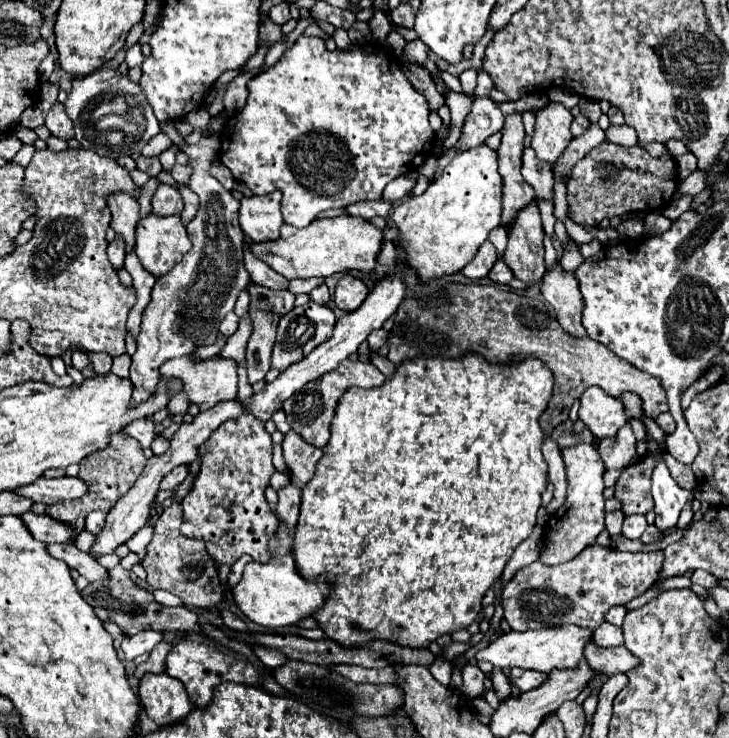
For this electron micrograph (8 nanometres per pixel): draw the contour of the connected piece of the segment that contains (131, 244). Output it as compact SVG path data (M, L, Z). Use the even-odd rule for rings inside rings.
M112 195L110 211L114 211L110 227L126 241L126 253L132 253L136 247L136 225L140 221L138 201L130 199L130 195Z

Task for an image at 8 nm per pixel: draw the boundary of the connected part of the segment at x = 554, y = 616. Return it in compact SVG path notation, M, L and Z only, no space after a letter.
M590 545L570 563L546 565L540 559L522 567L502 591L504 619L514 631L578 625L596 631L612 605L626 605L652 587L664 563L664 551L622 553L614 547Z

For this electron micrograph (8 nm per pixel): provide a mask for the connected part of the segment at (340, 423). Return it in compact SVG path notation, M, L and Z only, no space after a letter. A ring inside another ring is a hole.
M468 353L458 359L406 359L380 387L350 387L340 397L330 423L332 435L324 447L322 459L316 463L314 477L304 487L292 549L298 571L308 581L328 581L334 587L334 593L328 597L326 605L314 615L330 639L344 647L358 647L372 639L388 639L408 647L428 647L430 641L444 633L466 629L478 617L484 593L502 575L514 549L536 527L540 497L548 485L548 469L542 457L542 443L546 435L540 427L540 415L552 397L552 385L552 371L536 357L500 365L486 361L478 353Z

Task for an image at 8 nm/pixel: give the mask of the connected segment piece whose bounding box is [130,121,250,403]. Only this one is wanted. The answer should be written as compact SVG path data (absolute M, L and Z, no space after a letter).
M174 121L161 124L161 131L167 134L173 143L177 144L190 157L190 161L194 165L194 175L188 181L188 187L200 197L200 209L198 209L196 217L186 225L188 237L192 241L192 249L184 255L184 259L178 263L178 267L174 267L174 271L170 271L170 275L162 275L162 279L156 281L156 285L152 289L152 301L144 311L142 329L136 337L138 349L132 355L132 367L130 367L130 379L132 379L134 391L136 391L134 393L134 403L138 403L140 399L148 399L156 391L156 385L158 385L158 379L160 379L158 369L164 361L168 361L172 357L184 357L184 355L194 353L208 335L218 333L220 321L230 311L234 311L234 305L236 305L236 299L238 299L240 291L246 289L246 285L250 283L250 275L244 267L244 233L238 225L240 201L236 201L232 197L232 193L226 187L222 187L209 171L210 165L219 155L220 133L208 133L196 145L189 145L182 140L174 124Z

